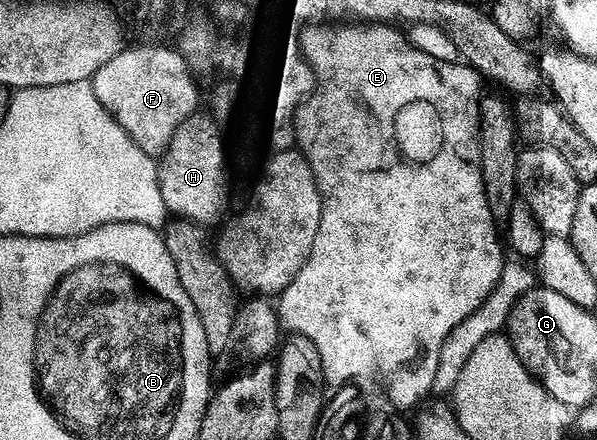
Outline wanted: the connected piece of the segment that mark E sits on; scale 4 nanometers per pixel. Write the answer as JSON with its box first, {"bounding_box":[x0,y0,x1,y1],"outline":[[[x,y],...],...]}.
{"bounding_box":[277,23,505,410],"outline":[[[339,23],[336,29],[331,29],[327,34],[315,33],[308,39],[307,45],[305,41],[305,51],[312,62],[320,61],[321,64],[327,65],[327,69],[331,72],[331,86],[327,89],[327,98],[323,101],[323,106],[319,109],[319,122],[315,125],[315,138],[311,141],[311,153],[309,157],[312,162],[312,168],[316,171],[316,180],[320,185],[320,192],[324,198],[323,218],[321,219],[321,227],[317,239],[313,243],[313,251],[309,255],[309,259],[301,267],[301,271],[297,271],[297,275],[292,279],[289,287],[283,289],[283,292],[277,297],[277,312],[279,315],[279,324],[284,330],[290,331],[292,334],[300,337],[308,337],[313,343],[313,347],[319,353],[320,363],[322,365],[324,378],[328,382],[331,381],[335,385],[343,385],[346,381],[359,381],[362,377],[368,377],[371,381],[383,381],[383,385],[387,388],[387,393],[391,396],[391,401],[399,409],[414,410],[416,406],[424,400],[423,396],[430,394],[434,387],[434,377],[437,375],[438,359],[441,356],[441,347],[445,343],[446,336],[463,319],[473,314],[483,303],[486,297],[493,291],[495,284],[498,282],[498,276],[501,275],[502,267],[505,262],[505,245],[501,240],[500,230],[495,224],[493,215],[489,211],[489,203],[485,195],[485,183],[483,182],[483,172],[481,171],[481,155],[479,154],[479,104],[484,96],[484,82],[481,80],[481,74],[473,65],[454,61],[438,61],[433,55],[427,54],[418,48],[414,40],[410,36],[406,37],[402,28],[396,27],[391,23]]]}

